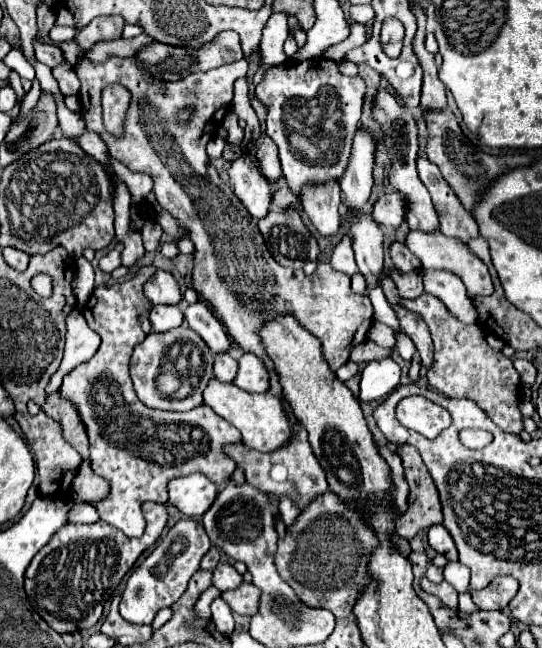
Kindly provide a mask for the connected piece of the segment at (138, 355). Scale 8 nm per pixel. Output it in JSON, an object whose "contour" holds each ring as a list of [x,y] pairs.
{"contour":[[[187,323],[179,325],[177,329],[165,331],[165,333],[149,333],[149,335],[145,337],[145,341],[139,343],[139,345],[135,345],[135,349],[133,349],[131,363],[129,363],[129,375],[131,375],[131,381],[133,381],[133,387],[135,387],[137,397],[141,399],[141,403],[145,403],[145,405],[151,407],[151,409],[163,409],[163,411],[189,411],[189,409],[201,405],[201,403],[203,403],[203,397],[201,397],[203,387],[205,387],[207,381],[213,377],[213,375],[211,375],[211,369],[207,367],[205,375],[199,379],[197,387],[193,387],[191,393],[189,393],[187,397],[181,397],[181,399],[167,399],[167,397],[163,397],[163,395],[157,391],[155,381],[157,381],[157,377],[159,377],[159,373],[161,373],[161,359],[163,359],[163,355],[167,353],[167,349],[169,349],[175,341],[191,341],[197,349],[205,349],[205,347],[199,347],[199,345],[197,345],[197,343],[203,343],[203,339],[201,339],[193,329],[189,329]]]}

